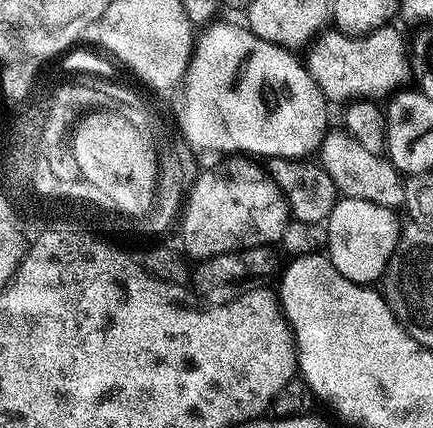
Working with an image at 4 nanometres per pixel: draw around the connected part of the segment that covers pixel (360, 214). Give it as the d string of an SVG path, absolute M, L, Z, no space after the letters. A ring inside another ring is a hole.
M338 199L327 221L329 229L327 255L335 270L343 274L343 278L369 286L384 277L385 267L389 265L391 254L401 237L403 221L397 215L394 209L375 202Z

